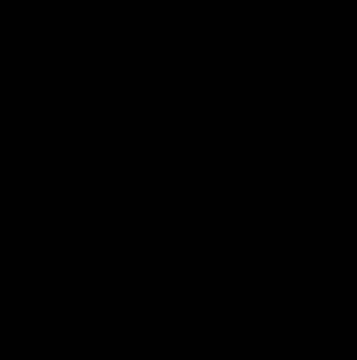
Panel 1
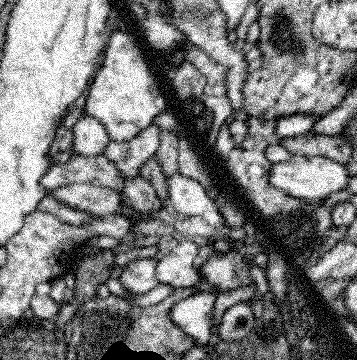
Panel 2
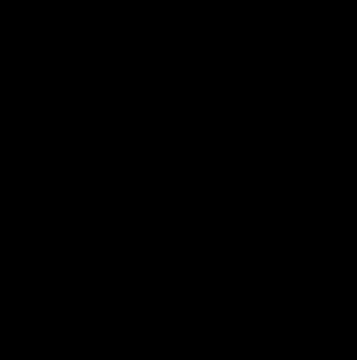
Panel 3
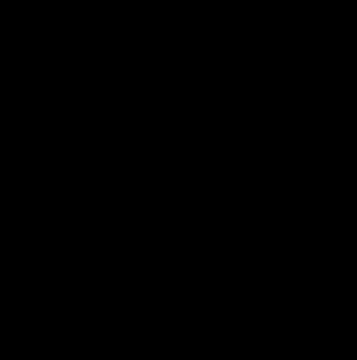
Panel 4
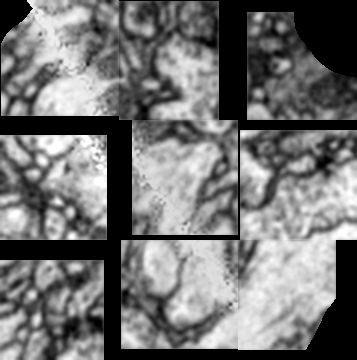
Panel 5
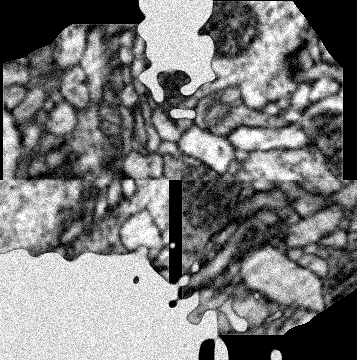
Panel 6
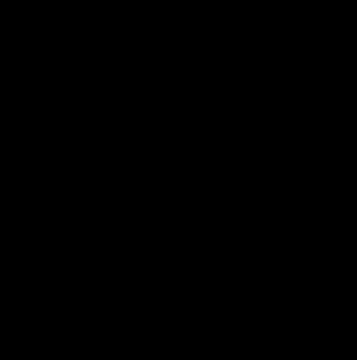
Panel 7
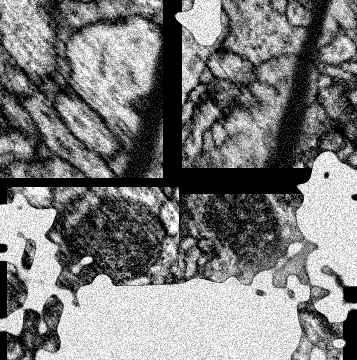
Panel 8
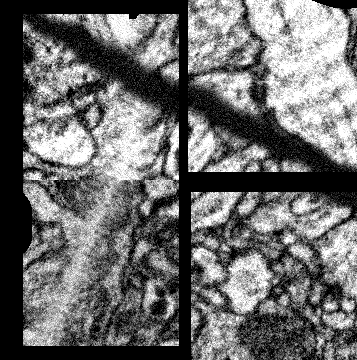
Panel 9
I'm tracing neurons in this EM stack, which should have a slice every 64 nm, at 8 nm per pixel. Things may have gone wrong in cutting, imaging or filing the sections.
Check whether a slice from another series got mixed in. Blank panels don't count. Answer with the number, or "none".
6

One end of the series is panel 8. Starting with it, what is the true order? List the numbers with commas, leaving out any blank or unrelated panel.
8, 9, 2, 5

